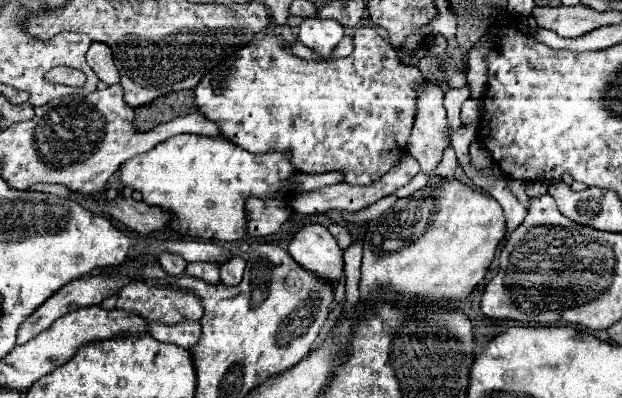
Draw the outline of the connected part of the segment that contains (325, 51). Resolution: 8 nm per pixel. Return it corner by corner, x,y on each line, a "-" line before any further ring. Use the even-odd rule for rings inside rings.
305,18
299,26
299,42
315,52
321,58
329,58
335,46
345,36
345,28
335,20
321,20
321,18

